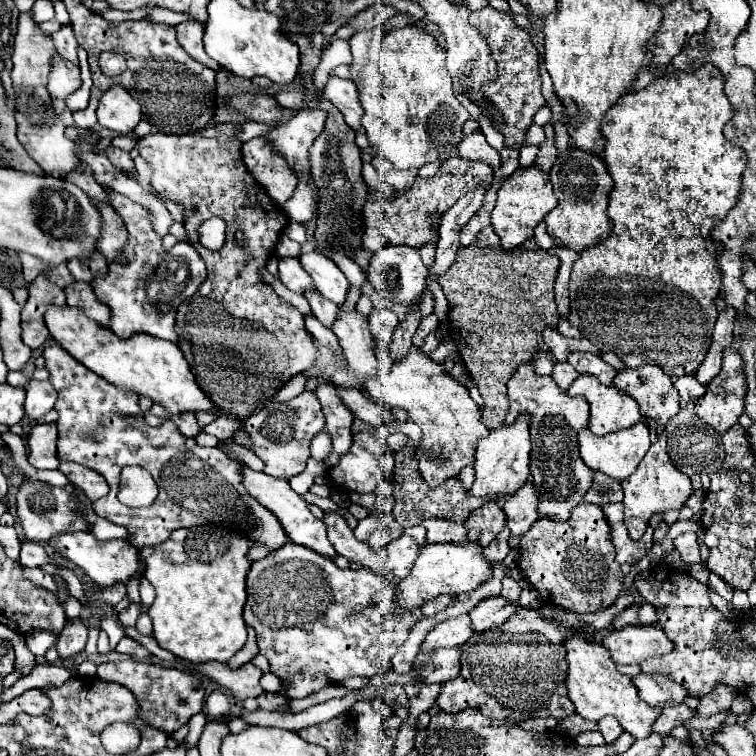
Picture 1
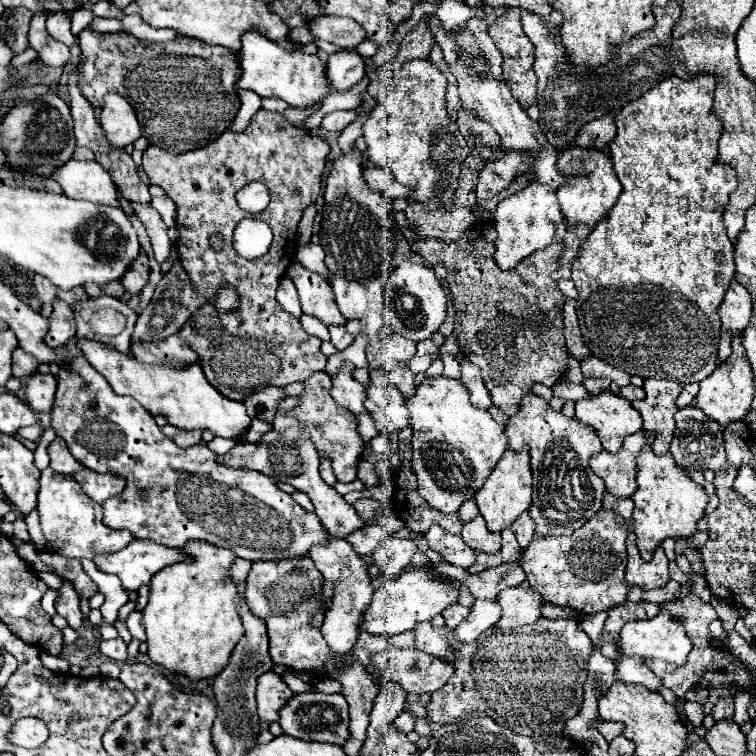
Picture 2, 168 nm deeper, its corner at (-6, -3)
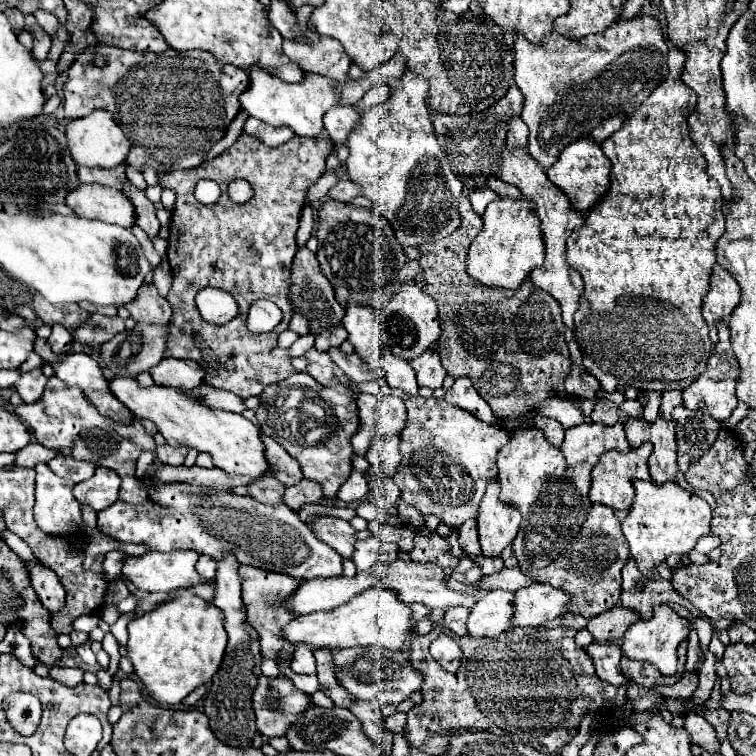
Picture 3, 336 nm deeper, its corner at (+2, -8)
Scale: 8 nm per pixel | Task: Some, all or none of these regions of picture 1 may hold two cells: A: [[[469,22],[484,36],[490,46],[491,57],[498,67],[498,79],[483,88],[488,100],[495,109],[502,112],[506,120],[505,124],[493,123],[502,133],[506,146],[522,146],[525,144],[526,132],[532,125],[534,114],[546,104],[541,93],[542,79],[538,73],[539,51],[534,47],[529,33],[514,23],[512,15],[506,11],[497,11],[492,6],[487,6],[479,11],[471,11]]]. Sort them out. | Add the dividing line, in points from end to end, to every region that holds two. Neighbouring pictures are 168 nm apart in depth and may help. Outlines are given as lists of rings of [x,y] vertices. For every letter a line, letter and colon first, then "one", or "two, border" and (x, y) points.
A: one

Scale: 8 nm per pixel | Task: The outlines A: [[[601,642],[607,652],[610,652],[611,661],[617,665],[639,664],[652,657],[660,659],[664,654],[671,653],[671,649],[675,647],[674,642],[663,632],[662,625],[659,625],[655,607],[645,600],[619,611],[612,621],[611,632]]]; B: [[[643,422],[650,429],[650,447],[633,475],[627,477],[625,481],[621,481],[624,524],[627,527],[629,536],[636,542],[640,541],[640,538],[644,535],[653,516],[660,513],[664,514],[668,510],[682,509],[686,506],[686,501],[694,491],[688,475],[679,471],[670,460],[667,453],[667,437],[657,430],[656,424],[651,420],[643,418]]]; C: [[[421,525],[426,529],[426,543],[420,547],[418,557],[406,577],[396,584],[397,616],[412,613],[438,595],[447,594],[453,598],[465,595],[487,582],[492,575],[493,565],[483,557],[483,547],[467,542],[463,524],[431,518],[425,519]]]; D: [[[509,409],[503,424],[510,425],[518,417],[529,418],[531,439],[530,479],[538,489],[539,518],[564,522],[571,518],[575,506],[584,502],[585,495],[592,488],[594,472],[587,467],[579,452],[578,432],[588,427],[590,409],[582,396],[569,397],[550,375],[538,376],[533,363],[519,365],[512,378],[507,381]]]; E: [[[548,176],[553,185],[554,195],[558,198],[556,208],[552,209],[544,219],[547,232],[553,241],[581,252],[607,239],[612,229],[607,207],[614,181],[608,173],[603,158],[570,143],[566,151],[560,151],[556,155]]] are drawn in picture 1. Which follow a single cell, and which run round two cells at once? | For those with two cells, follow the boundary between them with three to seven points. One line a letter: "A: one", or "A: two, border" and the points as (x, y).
A: two, border (657, 622), (652, 624), (626, 624), (621, 628), (611, 629)
B: one
C: two, border (467, 542), (454, 543), (446, 541), (426, 543)
D: one
E: one

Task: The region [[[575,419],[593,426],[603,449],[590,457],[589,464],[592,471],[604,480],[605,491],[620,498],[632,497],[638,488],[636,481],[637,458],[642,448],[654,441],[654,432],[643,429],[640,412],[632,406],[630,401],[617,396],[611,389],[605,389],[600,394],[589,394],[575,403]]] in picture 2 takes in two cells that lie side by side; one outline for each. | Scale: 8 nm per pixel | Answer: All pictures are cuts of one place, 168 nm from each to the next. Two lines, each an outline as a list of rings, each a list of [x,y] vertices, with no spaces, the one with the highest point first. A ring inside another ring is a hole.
[[[611,389],[578,400],[575,419],[593,426],[603,449],[612,453],[619,452],[627,436],[643,429],[640,412]]]
[[[641,429],[625,438],[619,452],[600,449],[590,457],[590,468],[604,480],[605,491],[620,498],[632,497],[638,488],[637,458],[642,448],[654,441],[654,436],[654,432]]]

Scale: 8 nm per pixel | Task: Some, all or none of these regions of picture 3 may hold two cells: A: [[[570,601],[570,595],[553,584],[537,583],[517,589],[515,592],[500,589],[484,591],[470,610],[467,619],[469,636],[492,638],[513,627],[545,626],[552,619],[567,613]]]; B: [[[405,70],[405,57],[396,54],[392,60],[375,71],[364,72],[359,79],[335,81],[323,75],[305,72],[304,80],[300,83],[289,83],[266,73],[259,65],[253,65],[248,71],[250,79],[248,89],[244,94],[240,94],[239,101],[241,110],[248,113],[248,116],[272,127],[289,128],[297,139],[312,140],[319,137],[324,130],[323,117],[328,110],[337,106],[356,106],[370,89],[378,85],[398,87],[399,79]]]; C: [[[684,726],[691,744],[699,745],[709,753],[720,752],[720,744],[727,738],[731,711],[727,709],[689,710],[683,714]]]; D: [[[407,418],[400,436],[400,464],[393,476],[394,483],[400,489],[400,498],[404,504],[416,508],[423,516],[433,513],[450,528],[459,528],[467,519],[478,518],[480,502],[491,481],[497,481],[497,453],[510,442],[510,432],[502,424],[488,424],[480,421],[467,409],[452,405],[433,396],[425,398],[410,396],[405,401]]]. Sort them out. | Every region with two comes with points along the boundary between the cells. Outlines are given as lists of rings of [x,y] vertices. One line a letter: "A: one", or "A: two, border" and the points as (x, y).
A: two, border (515, 592), (514, 614), (510, 620), (513, 626)
B: one
C: two, border (702, 711), (703, 717), (714, 729), (716, 739), (720, 743)
D: one

